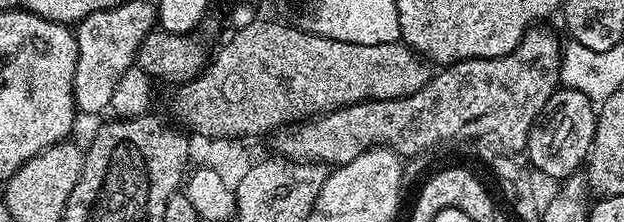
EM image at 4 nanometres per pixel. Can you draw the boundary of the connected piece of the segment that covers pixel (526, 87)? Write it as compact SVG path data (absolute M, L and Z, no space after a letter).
M535 26L529 32L524 34L524 38L516 46L516 50L512 50L503 56L496 58L480 58L479 60L456 60L453 64L445 65L441 70L435 71L430 81L420 90L416 90L416 94L412 94L408 98L396 98L395 100L365 100L359 104L349 104L346 108L338 108L335 112L324 112L320 116L315 116L308 120L303 120L297 124L291 124L279 131L273 137L273 150L279 157L286 157L289 160L314 161L317 164L325 166L337 166L339 164L347 164L356 158L360 158L362 152L366 152L369 148L381 148L383 146L391 148L393 152L397 152L399 157L418 156L421 152L426 152L429 148L434 148L438 144L438 140L474 140L477 136L495 136L501 146L506 150L522 150L525 149L532 126L538 120L538 116L544 110L544 106L548 102L548 98L552 98L552 94L558 91L560 87L559 72L561 70L563 49L560 42L549 32L548 29L542 28L546 26Z

